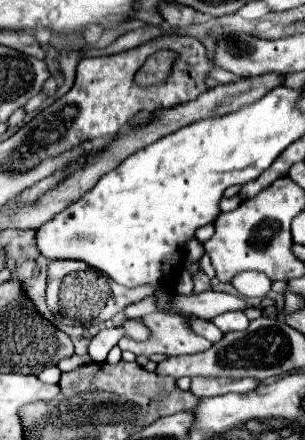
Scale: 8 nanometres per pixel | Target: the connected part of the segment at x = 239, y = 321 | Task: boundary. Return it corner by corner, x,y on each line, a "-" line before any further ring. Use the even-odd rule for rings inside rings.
226,312
220,314
214,324
222,330
222,332
234,332
234,330
244,330
248,326
248,318
244,312

